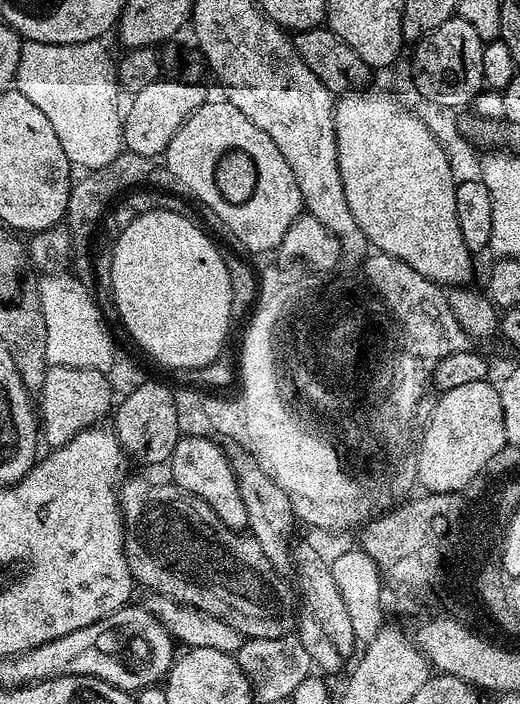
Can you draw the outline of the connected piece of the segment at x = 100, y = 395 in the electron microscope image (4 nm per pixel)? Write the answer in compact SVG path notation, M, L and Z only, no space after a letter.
M49 365L45 382L38 393L38 424L42 429L43 443L45 440L49 449L63 448L79 432L101 423L107 412L109 415L114 399L108 379L105 373L98 370Z

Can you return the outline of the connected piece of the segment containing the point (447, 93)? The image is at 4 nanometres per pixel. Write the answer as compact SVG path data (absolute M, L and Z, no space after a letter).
M459 14L442 26L415 41L412 52L412 84L424 100L440 108L464 110L475 101L485 87L482 74L482 54L485 40Z

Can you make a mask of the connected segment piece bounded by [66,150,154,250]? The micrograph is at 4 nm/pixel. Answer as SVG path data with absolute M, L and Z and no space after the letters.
M123 151L114 158L107 166L93 168L85 171L84 176L73 183L68 199L68 210L66 213L66 227L72 238L73 249L80 250L88 244L88 239L92 236L92 231L96 228L96 223L100 219L105 219L106 213L113 207L114 201L121 194L129 190L136 190L141 187L140 184L152 172L153 157L134 154L130 151Z

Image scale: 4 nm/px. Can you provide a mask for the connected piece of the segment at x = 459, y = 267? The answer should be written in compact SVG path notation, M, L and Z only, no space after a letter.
M357 90L345 92L334 104L334 134L338 146L338 170L342 174L342 190L346 190L346 203L350 205L350 214L354 214L354 222L361 228L367 243L377 253L386 253L391 256L402 258L418 274L430 278L434 283L441 286L464 286L469 283L472 276L472 260L474 254L462 242L462 230L458 230L458 210L454 210L454 194L458 183L458 176L452 173L452 164L448 161L448 152L440 145L440 140L428 129L428 124L420 116L407 112L394 97L388 92L372 92L373 90Z

